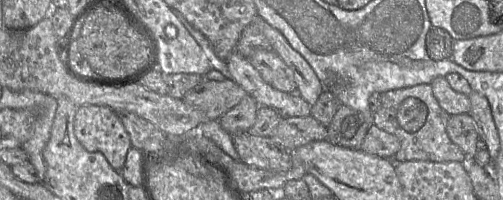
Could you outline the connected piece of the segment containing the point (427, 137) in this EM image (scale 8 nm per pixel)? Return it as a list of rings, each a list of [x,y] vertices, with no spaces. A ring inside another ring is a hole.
[[[418,84],[383,93],[382,104],[373,114],[373,123],[379,129],[396,136],[401,143],[400,150],[394,156],[397,163],[408,161],[467,163],[469,157],[451,141],[447,134],[447,124],[449,119],[450,115],[439,105],[430,84]]]

